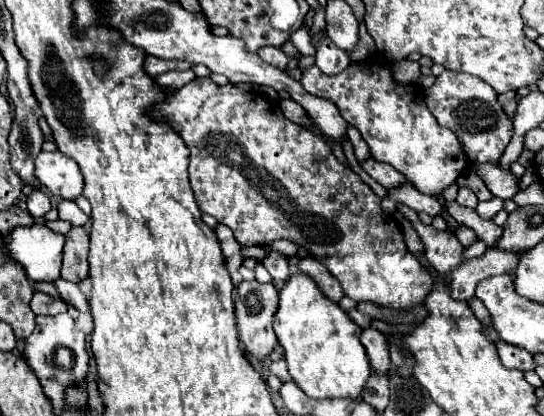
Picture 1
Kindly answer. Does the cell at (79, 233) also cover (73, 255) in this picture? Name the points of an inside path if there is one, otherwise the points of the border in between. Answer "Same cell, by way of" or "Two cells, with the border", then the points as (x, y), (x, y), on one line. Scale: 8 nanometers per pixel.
Same cell, by way of (75, 245), (70, 254)

